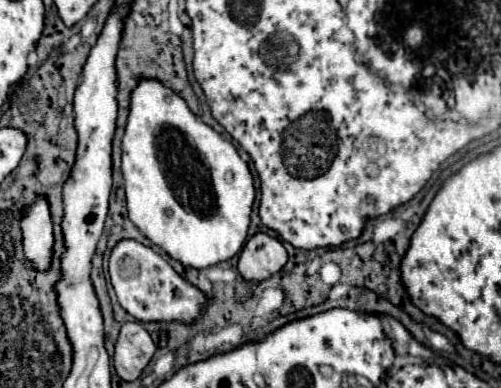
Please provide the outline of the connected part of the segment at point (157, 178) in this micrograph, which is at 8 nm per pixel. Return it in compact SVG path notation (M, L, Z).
M139 77L135 89L131 91L121 151L129 219L147 239L161 247L169 257L181 261L185 267L195 269L217 265L241 251L247 239L249 217L255 199L249 167L237 155L233 143L223 139L217 131L193 115L187 103L175 91L167 89L161 81L147 81L145 77Z

